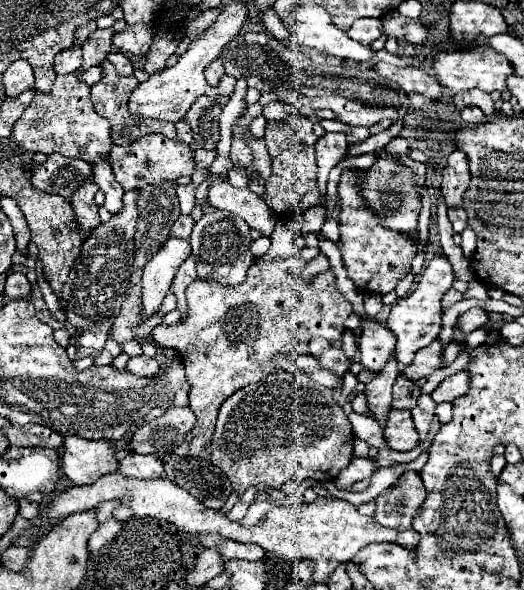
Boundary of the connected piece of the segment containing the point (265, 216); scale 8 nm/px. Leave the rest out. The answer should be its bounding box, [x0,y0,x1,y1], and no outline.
[208,174,276,236]

